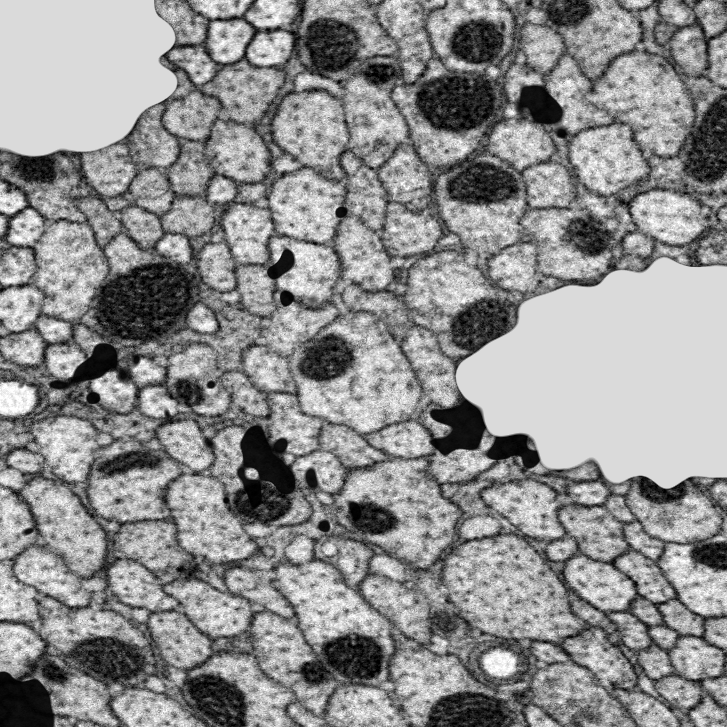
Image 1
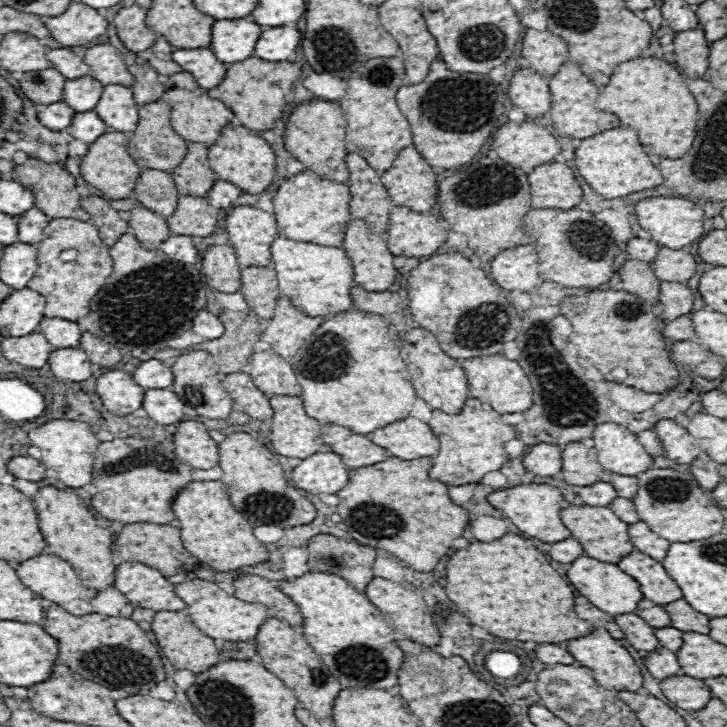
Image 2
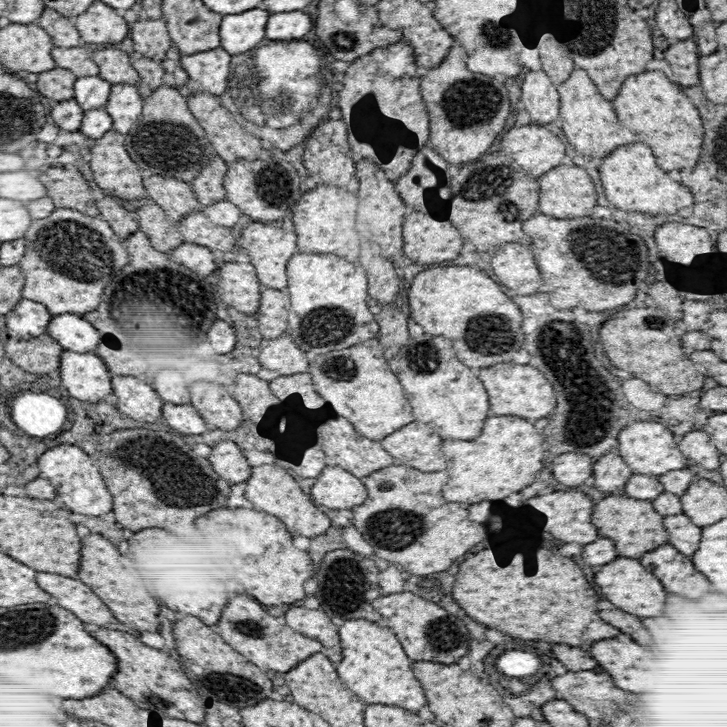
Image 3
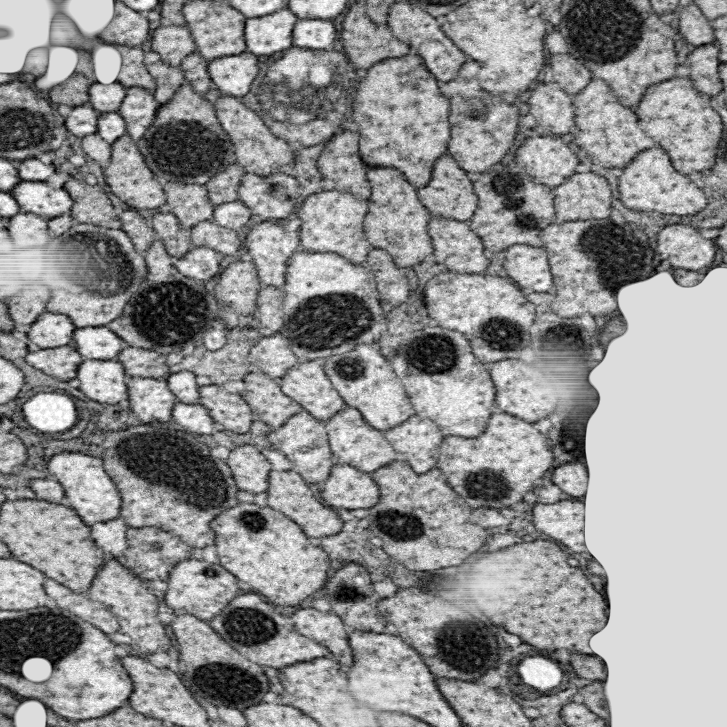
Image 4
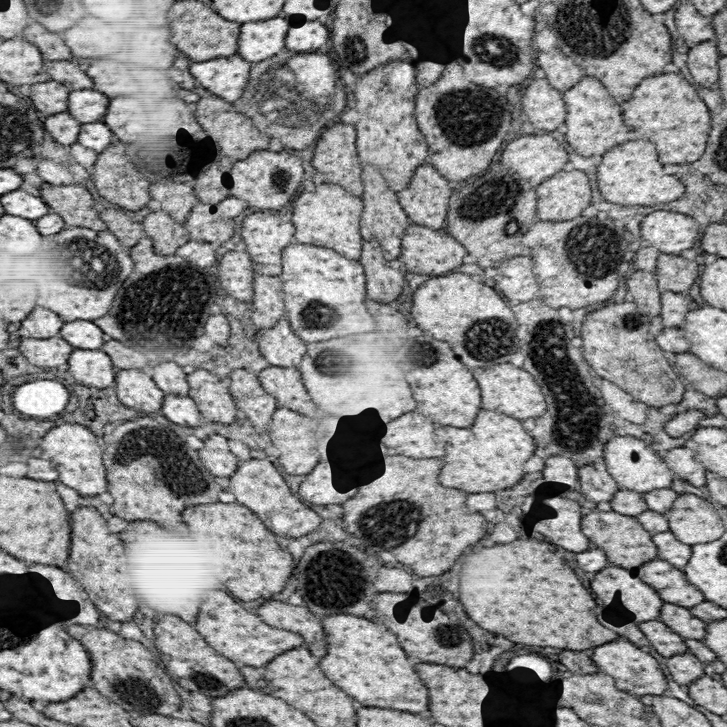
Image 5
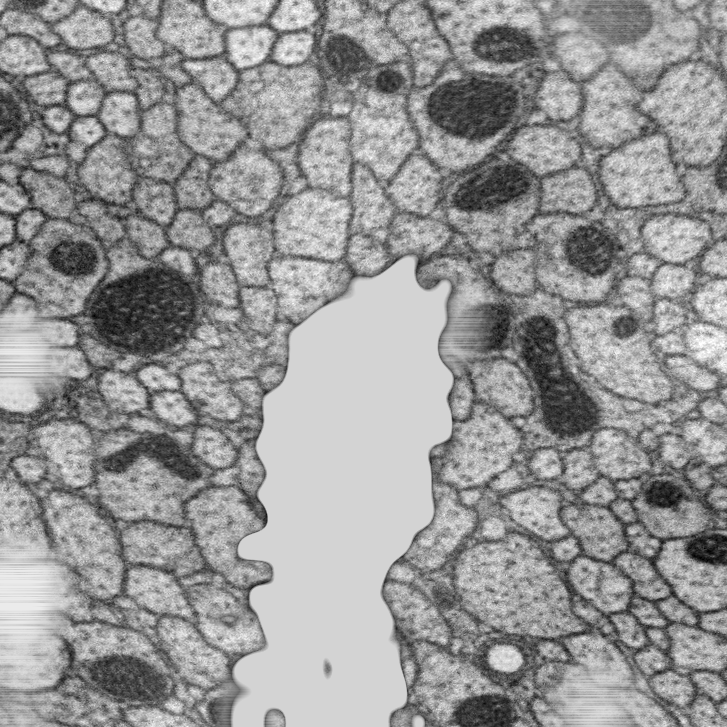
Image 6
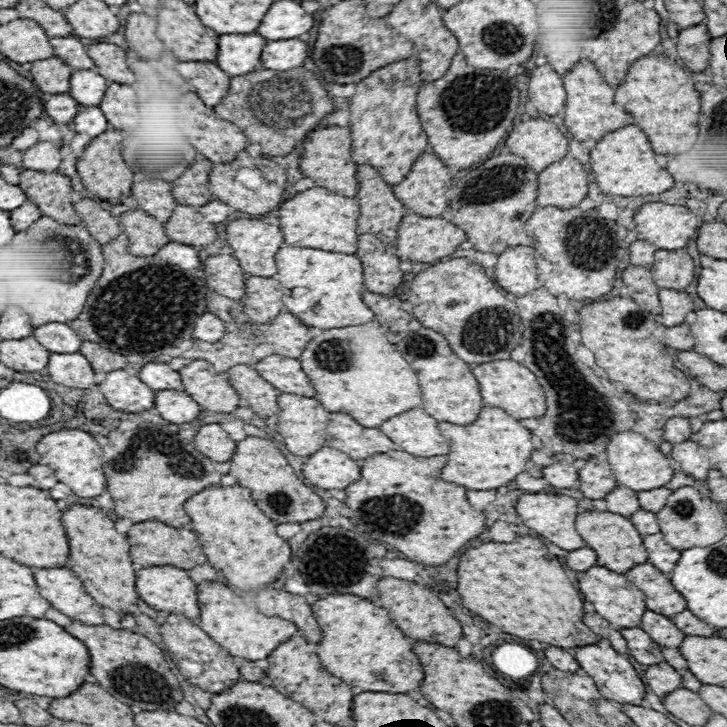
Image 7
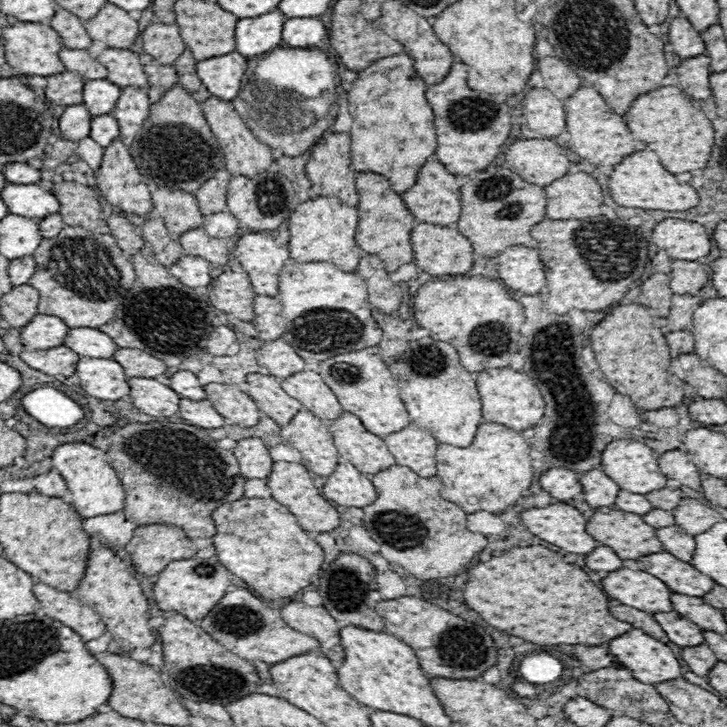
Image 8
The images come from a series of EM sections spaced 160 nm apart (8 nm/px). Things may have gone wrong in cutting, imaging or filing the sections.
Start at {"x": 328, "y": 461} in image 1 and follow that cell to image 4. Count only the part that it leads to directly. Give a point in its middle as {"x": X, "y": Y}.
{"x": 348, "y": 488}

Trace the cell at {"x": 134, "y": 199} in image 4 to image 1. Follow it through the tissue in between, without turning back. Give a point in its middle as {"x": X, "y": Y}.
{"x": 106, "y": 161}

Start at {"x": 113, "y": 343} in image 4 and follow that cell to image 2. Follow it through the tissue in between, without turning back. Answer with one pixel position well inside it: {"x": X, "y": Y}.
{"x": 63, "y": 334}

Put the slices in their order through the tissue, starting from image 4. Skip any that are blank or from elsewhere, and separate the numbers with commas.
4, 8, 3, 5, 7, 6, 2, 1

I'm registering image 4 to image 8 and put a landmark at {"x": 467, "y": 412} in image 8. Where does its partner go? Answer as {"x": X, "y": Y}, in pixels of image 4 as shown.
{"x": 474, "y": 401}

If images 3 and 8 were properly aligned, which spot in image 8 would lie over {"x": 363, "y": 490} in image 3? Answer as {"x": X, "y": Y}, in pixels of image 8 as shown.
{"x": 367, "y": 486}

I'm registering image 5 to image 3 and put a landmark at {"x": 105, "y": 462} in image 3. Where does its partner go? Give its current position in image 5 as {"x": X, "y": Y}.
{"x": 109, "y": 448}

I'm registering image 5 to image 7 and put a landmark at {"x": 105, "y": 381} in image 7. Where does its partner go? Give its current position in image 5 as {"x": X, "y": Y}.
{"x": 115, "y": 376}

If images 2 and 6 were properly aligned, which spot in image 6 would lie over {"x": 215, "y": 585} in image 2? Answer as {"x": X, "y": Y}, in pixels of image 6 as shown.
{"x": 221, "y": 592}

